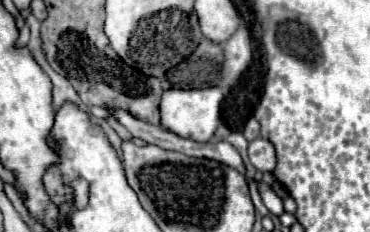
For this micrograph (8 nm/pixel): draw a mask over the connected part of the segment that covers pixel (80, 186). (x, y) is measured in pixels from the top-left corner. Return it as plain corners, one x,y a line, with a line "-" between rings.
74,180
72,188
76,194
76,208
84,208
86,200
88,200
88,182
86,180

